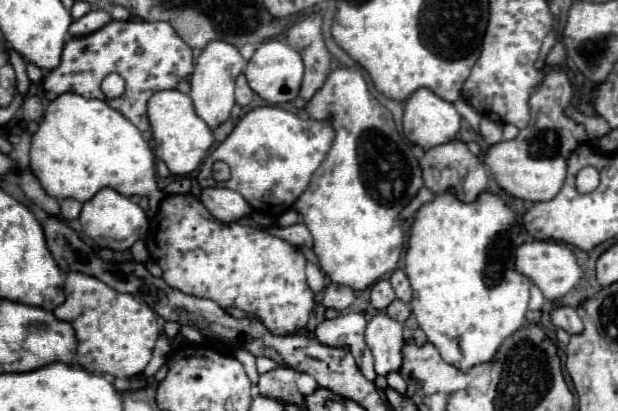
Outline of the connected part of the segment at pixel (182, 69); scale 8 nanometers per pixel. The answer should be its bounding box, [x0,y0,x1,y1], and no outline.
[42,20,194,132]

